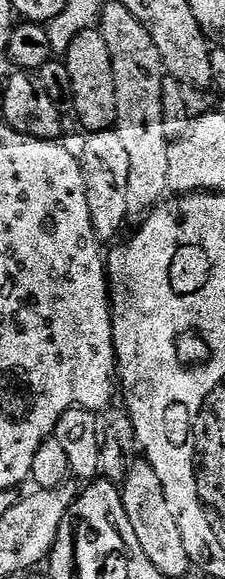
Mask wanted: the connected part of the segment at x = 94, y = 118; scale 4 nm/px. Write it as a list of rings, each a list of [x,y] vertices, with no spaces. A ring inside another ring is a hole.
[[[97,28],[85,29],[76,34],[64,53],[66,73],[70,76],[70,89],[74,92],[74,109],[78,112],[78,121],[87,130],[87,134],[103,133],[118,121],[118,104],[116,103],[116,79],[112,71],[112,59],[108,55],[108,43],[104,43]]]

